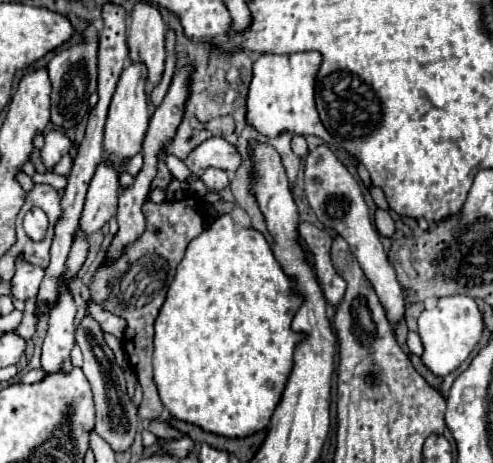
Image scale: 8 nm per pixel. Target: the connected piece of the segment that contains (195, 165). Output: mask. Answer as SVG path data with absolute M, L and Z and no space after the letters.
M212 137L204 141L202 145L198 145L194 151L190 151L184 163L188 165L194 177L200 177L208 167L234 173L236 165L240 165L240 155L236 153L234 145L230 145L222 137Z

